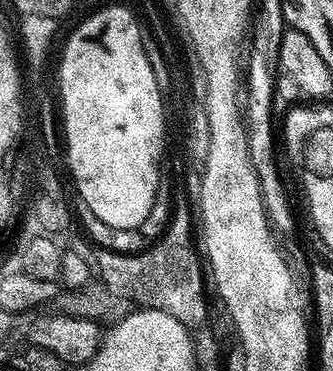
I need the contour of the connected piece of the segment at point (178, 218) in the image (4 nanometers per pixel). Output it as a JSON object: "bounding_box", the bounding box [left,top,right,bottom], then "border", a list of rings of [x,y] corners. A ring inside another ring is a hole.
{"bounding_box":[93,193,209,329],"border":[[[179,193],[179,196],[174,196],[173,214],[166,231],[138,255],[96,250],[93,267],[98,282],[104,283],[109,293],[128,299],[136,308],[164,311],[177,317],[177,321],[181,321],[188,329],[195,329],[198,323],[206,324],[209,319],[209,295],[204,290],[205,267],[197,250],[197,239],[191,236],[191,215],[193,219],[192,200],[186,194]]]}

